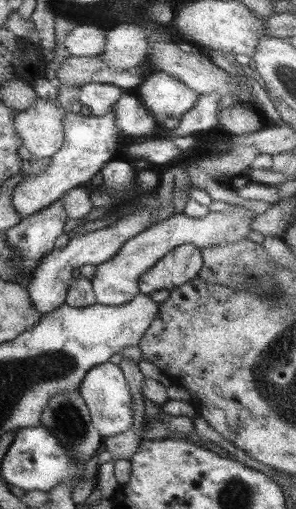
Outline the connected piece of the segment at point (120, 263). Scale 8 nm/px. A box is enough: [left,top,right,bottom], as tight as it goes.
[91,204,253,306]

